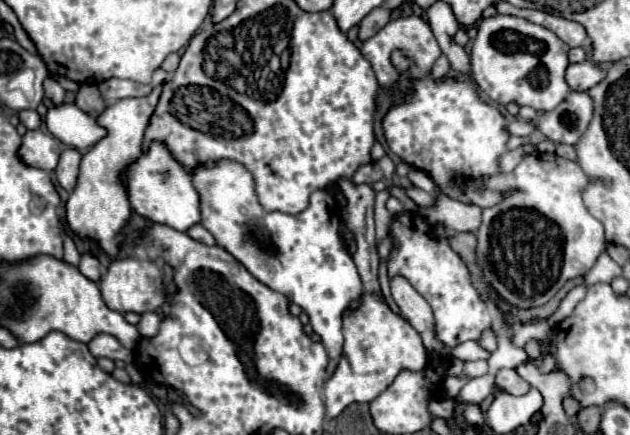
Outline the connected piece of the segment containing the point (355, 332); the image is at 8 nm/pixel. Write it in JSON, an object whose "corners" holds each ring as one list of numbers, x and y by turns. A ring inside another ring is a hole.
{"corners":[[364,293,360,307,354,307,344,317,344,353,336,373,324,385,326,417,336,419,354,401,372,401,402,369,422,371,420,337,416,331,406,331,406,319,390,311,384,301]]}

